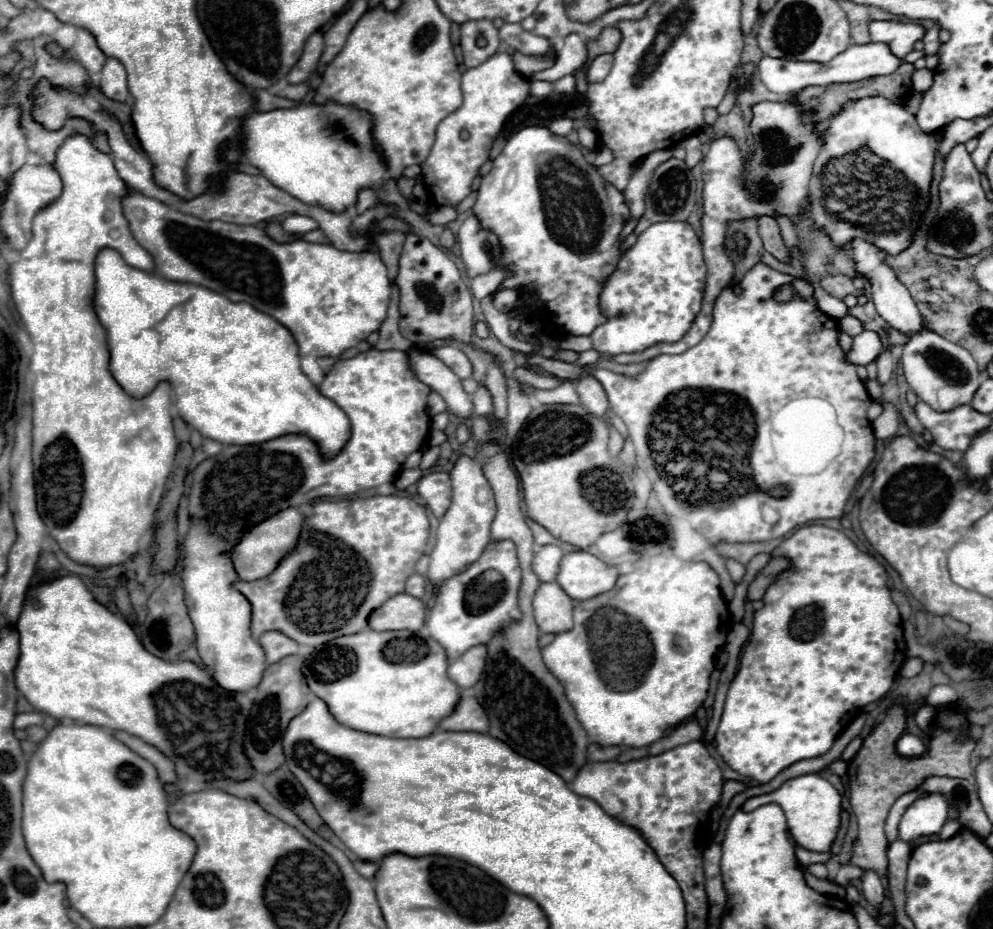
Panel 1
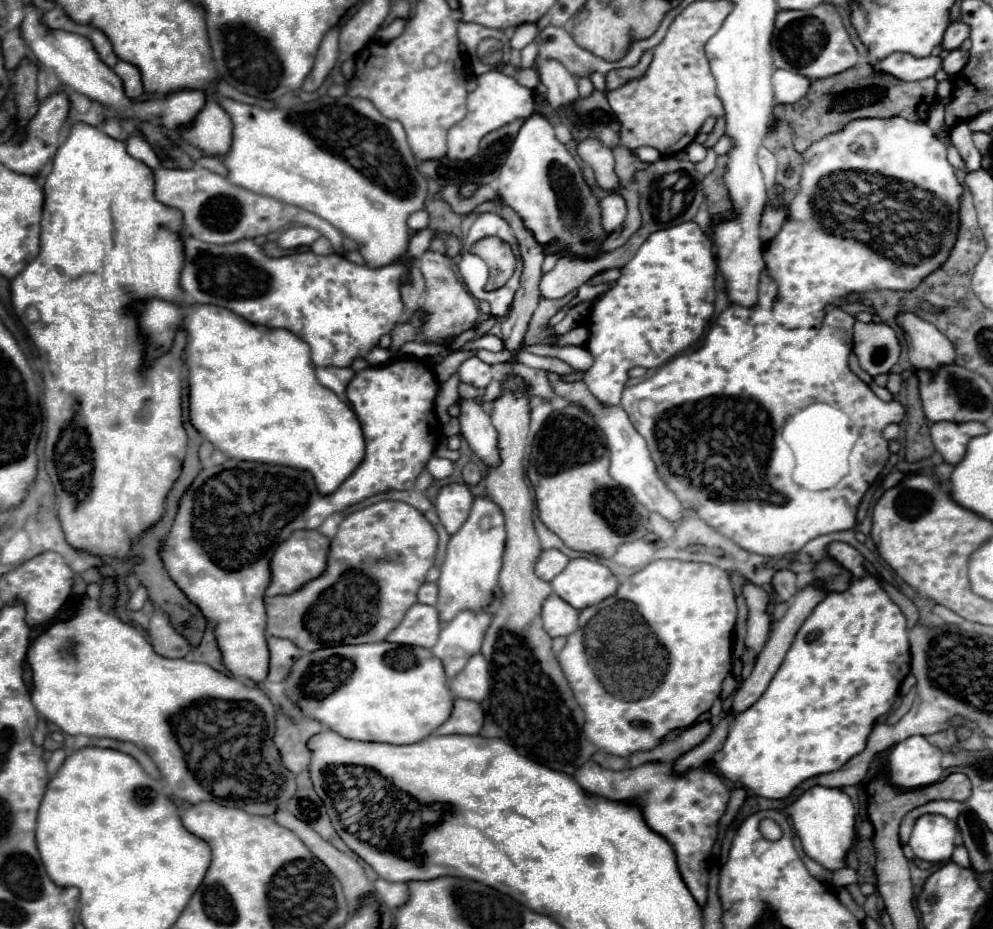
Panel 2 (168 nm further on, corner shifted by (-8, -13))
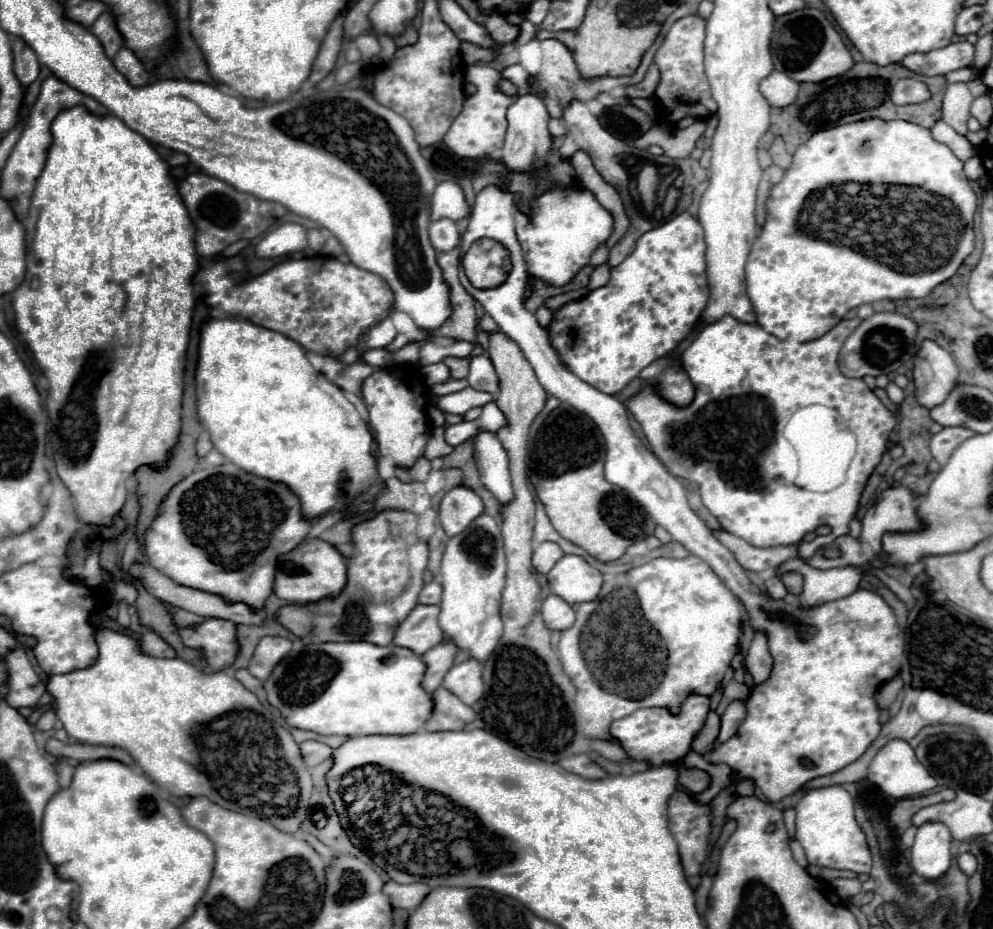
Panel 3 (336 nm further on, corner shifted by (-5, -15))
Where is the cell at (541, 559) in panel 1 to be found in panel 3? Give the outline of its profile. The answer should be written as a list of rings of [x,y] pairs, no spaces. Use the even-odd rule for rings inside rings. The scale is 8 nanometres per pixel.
[[[541,543],[537,545],[535,553],[533,553],[533,567],[539,573],[549,573],[549,569],[553,567],[553,563],[557,563],[557,559],[561,559],[563,551],[557,543]]]

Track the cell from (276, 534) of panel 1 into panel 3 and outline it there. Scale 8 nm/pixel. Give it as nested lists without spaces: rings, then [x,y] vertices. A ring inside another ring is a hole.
[[[307,539],[293,551],[279,557],[275,575],[275,595],[291,603],[317,603],[321,599],[333,599],[345,589],[347,561],[345,557],[323,539]]]

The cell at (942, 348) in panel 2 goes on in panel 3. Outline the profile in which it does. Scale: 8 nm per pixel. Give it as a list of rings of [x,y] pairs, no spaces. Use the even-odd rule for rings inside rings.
[[[923,341],[919,347],[919,353],[915,355],[915,369],[913,369],[913,381],[915,381],[915,395],[919,405],[925,409],[933,409],[941,405],[949,391],[957,385],[959,369],[953,361],[953,357],[941,349],[935,341]]]

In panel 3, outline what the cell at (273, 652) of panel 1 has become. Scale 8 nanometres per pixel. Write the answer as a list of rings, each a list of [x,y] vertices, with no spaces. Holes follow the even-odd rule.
[[[263,637],[259,643],[257,643],[257,649],[255,649],[255,655],[249,663],[249,673],[255,675],[257,679],[265,681],[273,667],[291,651],[291,641],[285,639],[285,637]]]

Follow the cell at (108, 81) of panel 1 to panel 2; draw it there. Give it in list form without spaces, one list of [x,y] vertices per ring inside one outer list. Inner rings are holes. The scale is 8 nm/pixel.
[[[118,61],[114,65],[114,73],[124,81],[124,91],[130,99],[138,99],[144,89],[142,89],[142,79],[140,79],[140,73],[134,65],[130,63],[124,63],[124,61]]]

